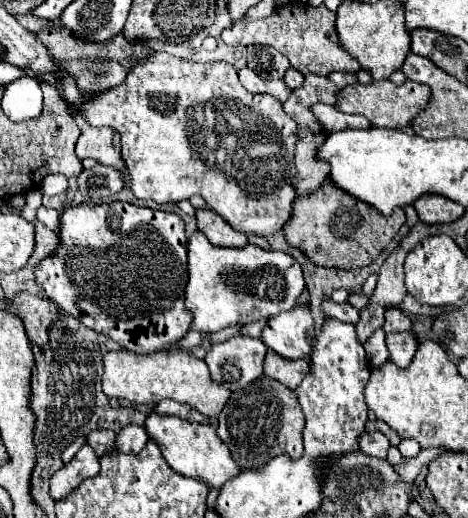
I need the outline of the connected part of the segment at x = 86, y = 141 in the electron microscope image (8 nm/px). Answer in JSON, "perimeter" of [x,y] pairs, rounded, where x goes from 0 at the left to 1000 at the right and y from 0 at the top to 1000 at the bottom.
{"perimeter":[[[150,210],[150,218],[175,249],[175,261],[162,276],[162,299],[171,307],[197,303],[218,319],[235,319],[235,322],[252,326],[261,334],[265,357],[269,357],[274,346],[269,346],[269,322],[265,322],[265,311],[261,311],[261,299],[256,299],[252,253],[244,253],[244,249],[205,249],[205,245],[188,241],[184,234],[175,234],[167,214]]]}

